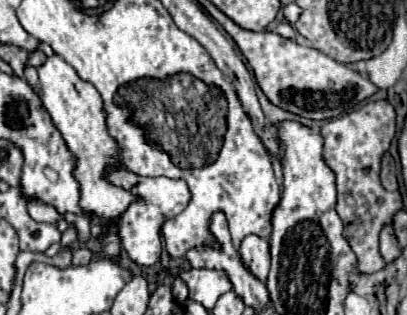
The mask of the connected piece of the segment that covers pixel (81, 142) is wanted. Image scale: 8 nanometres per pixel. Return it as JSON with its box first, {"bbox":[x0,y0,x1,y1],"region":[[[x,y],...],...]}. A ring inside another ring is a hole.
{"bbox":[38,55,134,259],"region":[[[52,55],[38,67],[40,79],[40,99],[46,111],[52,115],[54,125],[62,133],[68,149],[78,157],[76,177],[80,181],[80,207],[82,211],[96,213],[108,225],[108,233],[102,237],[104,251],[96,257],[116,259],[120,253],[120,239],[116,235],[116,219],[122,211],[134,201],[134,195],[126,189],[120,189],[104,179],[104,169],[108,165],[118,165],[118,145],[106,131],[106,115],[102,111],[102,97],[96,87],[88,81],[82,81],[72,65],[68,65],[60,55]]]}

